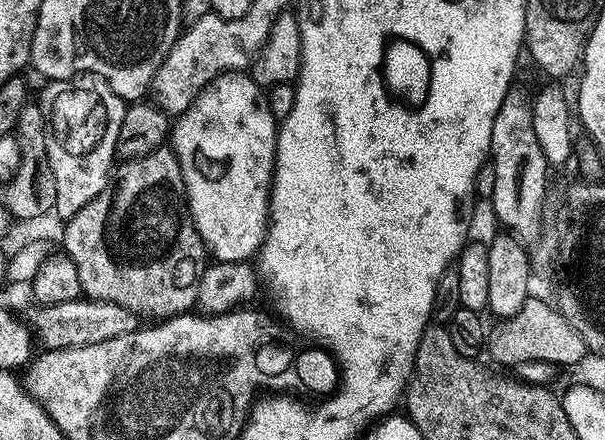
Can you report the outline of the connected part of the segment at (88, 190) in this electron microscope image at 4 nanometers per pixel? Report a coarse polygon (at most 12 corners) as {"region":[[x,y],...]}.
{"region":[[94,75],[37,101],[66,223],[108,192],[127,105]]}

